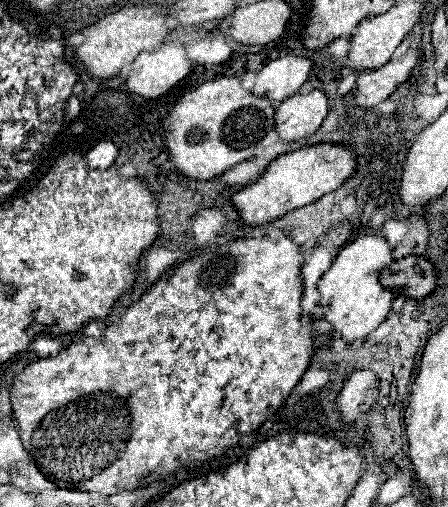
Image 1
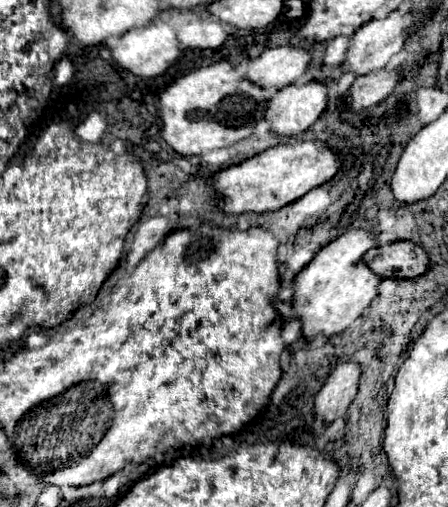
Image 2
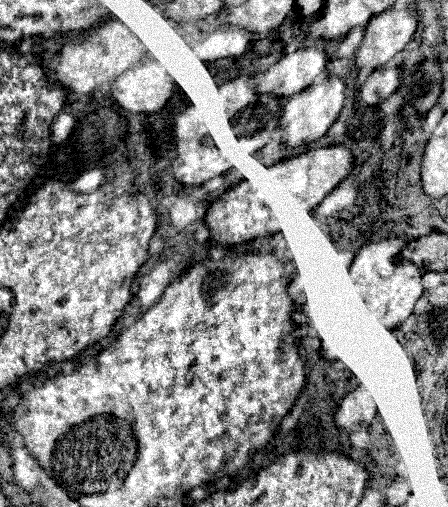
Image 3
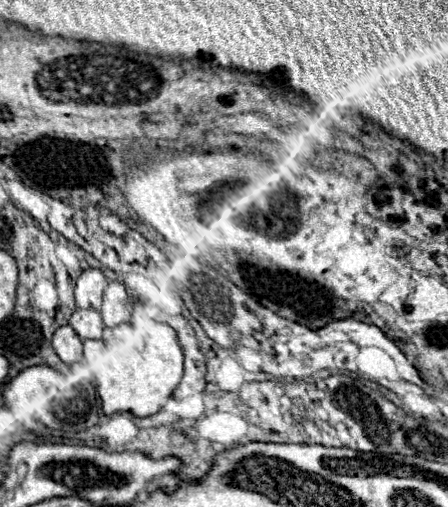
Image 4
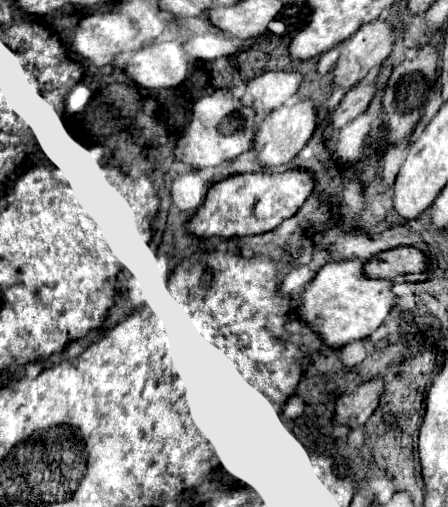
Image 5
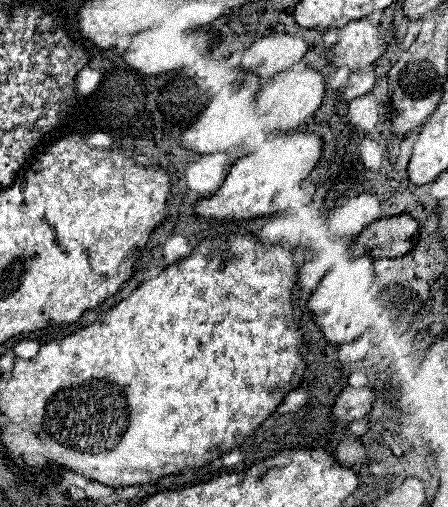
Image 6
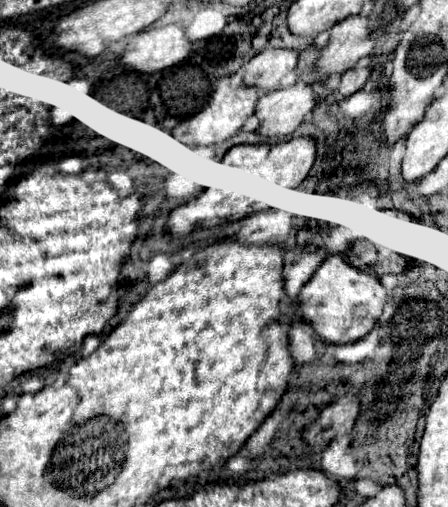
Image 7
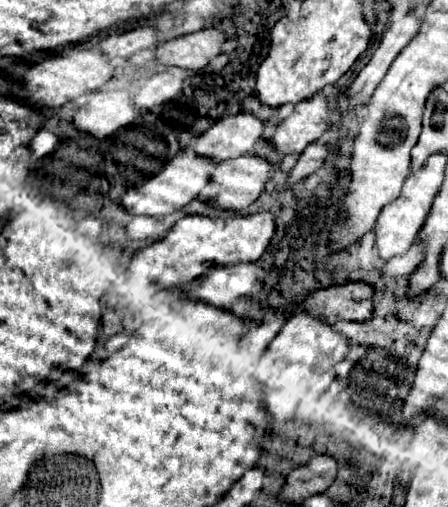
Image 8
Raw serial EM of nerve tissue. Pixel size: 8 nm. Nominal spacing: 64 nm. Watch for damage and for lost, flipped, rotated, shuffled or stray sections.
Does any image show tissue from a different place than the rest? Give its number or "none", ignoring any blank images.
4

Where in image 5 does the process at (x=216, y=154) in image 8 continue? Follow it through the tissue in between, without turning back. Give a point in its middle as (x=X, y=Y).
(x=273, y=90)

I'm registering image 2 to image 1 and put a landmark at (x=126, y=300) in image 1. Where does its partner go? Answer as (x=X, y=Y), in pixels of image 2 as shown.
(x=116, y=278)

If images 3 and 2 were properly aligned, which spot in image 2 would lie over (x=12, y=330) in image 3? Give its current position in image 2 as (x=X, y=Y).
(x=6, y=288)

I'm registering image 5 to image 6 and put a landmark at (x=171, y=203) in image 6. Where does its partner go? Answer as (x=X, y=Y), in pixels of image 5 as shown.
(x=151, y=221)

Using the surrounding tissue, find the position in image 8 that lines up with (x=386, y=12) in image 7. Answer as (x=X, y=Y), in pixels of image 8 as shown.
(x=354, y=85)

